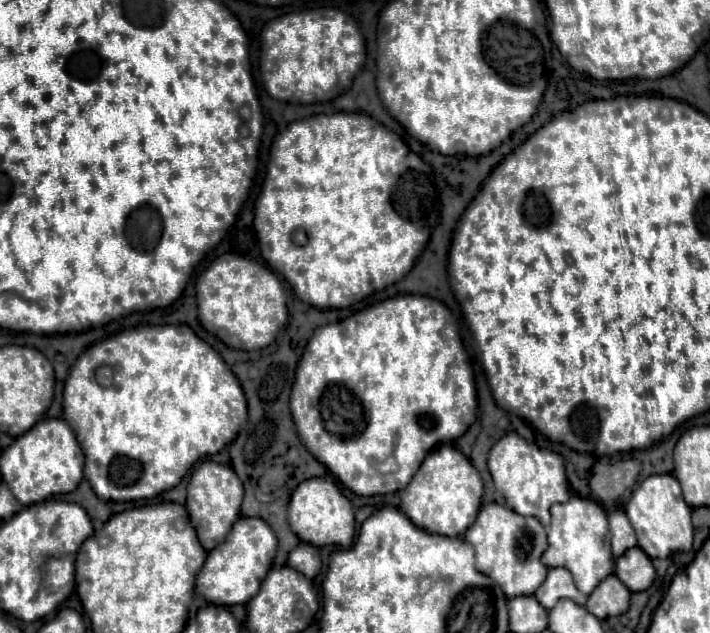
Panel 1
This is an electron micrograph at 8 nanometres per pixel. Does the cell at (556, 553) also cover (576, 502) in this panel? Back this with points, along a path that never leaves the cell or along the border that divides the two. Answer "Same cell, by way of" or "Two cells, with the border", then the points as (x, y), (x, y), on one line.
Same cell, by way of (567, 549)

